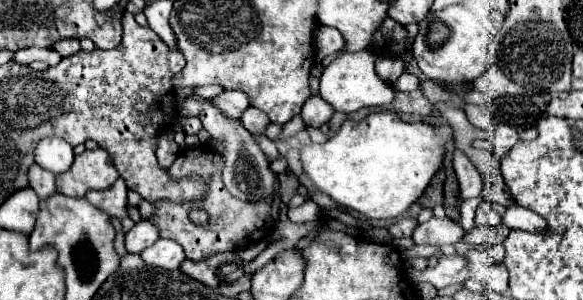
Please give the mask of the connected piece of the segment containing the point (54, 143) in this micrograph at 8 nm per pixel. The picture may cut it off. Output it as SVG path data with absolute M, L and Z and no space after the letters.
M46 137L42 139L36 149L34 149L36 163L54 175L60 175L70 169L74 161L74 151L72 145L60 137Z

